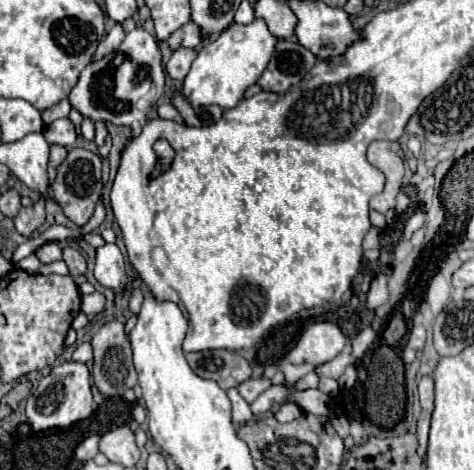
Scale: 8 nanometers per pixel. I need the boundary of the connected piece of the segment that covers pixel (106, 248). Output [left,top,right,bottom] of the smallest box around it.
[95,244,129,290]

